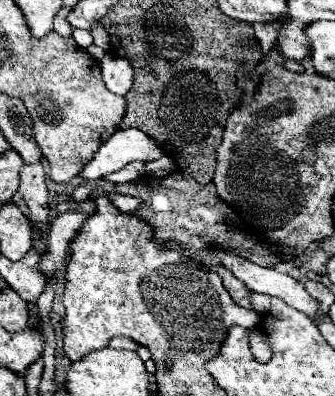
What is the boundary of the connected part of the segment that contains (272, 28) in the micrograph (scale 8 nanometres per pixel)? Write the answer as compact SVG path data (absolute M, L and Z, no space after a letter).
M271 22L271 24L253 24L253 28L255 28L255 36L257 36L259 44L261 44L262 61L271 50L273 42L275 42L273 40L273 34L279 30L279 24L275 24L275 22Z

